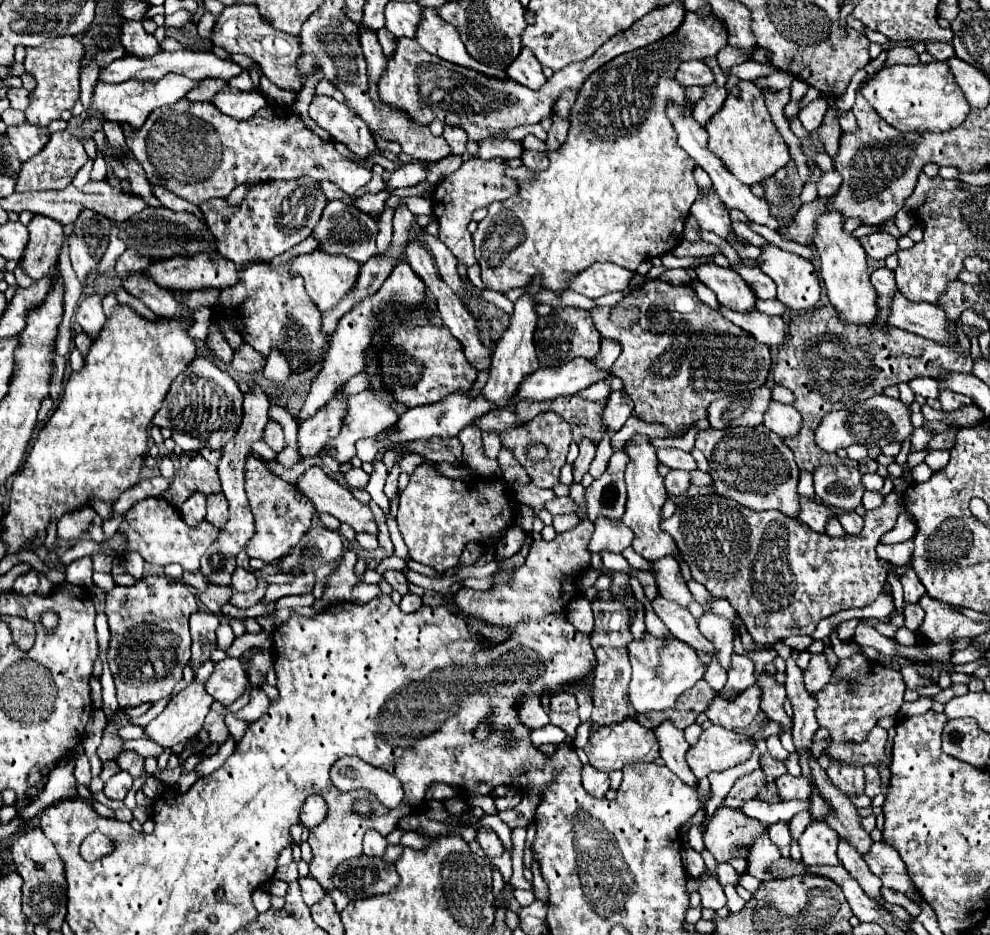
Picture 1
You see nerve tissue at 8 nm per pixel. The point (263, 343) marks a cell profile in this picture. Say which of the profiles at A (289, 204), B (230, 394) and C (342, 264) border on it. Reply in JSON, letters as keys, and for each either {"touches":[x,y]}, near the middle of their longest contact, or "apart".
{"A":{"touches":[256,261]},"B":"apart","C":{"touches":[304,286]}}

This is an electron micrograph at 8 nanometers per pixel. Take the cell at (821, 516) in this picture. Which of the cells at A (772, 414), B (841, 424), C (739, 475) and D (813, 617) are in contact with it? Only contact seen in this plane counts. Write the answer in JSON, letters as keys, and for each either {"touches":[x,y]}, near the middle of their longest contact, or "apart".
{"A":"apart","B":"apart","C":{"touches":[798,507]},"D":{"touches":[809,526]}}

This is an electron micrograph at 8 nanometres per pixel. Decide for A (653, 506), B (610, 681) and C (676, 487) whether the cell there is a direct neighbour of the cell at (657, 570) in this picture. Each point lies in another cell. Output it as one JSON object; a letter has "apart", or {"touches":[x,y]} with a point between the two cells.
{"A":{"touches":[663,556]},"B":"apart","C":"apart"}

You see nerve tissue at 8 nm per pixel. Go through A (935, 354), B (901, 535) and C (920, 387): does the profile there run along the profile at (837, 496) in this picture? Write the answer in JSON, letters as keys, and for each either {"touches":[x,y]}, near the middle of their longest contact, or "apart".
{"A":{"touches":[827,464]},"B":"apart","C":"apart"}

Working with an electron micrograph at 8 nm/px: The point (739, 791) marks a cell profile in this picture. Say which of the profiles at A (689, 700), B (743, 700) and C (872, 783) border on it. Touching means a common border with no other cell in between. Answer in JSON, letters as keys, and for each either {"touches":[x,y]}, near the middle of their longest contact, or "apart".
{"A":"apart","B":"apart","C":"apart"}

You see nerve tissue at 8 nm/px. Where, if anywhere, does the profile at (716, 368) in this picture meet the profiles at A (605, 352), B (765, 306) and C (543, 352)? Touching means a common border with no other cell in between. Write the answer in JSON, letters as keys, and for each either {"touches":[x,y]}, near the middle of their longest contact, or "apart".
{"A":{"touches":[619,343]},"B":"apart","C":{"touches":[594,324]}}

